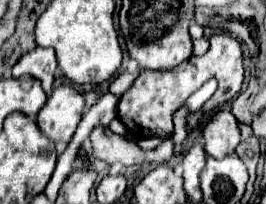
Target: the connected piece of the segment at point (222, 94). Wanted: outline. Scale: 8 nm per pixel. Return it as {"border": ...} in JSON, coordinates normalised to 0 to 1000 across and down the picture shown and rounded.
{"border":[[[797,172],[789,240],[759,279],[714,279],[647,348],[534,348],[489,446],[451,475],[444,583],[481,623],[504,681],[602,672],[647,642],[647,564],[699,505],[699,485],[774,407],[782,377],[820,387],[820,436],[797,485],[767,515],[759,544],[797,544],[850,495],[865,495],[910,426],[917,328],[910,328],[910,240],[902,211],[865,172]]]}

